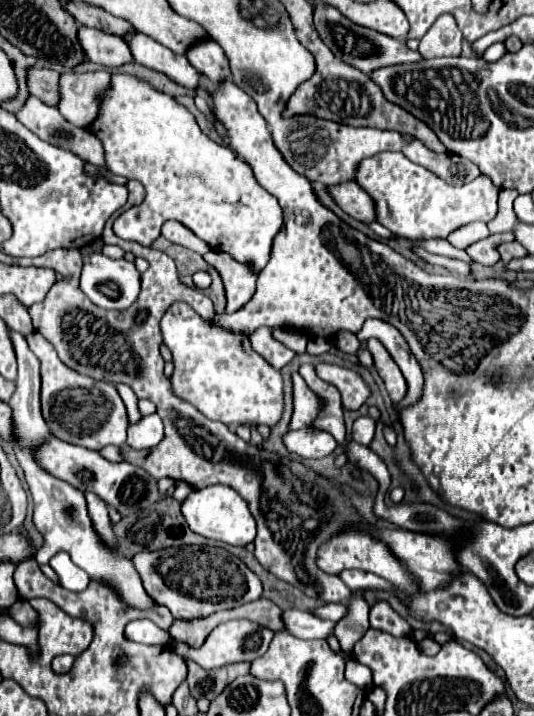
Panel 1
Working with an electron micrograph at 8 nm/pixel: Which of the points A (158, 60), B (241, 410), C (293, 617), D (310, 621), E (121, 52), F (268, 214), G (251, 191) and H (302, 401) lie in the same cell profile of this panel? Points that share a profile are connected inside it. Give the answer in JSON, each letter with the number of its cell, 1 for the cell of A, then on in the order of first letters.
{"A":1,"B":2,"C":3,"D":3,"E":4,"F":5,"G":5,"H":6}

